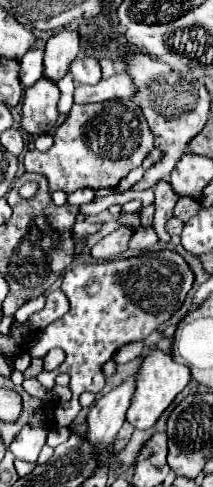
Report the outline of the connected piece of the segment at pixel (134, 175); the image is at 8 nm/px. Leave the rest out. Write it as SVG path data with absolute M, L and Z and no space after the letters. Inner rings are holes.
M135 168L133 172L129 172L127 178L115 188L115 192L125 192L125 190L129 190L133 184L137 184L137 182L143 178L143 172L145 172L143 168Z

